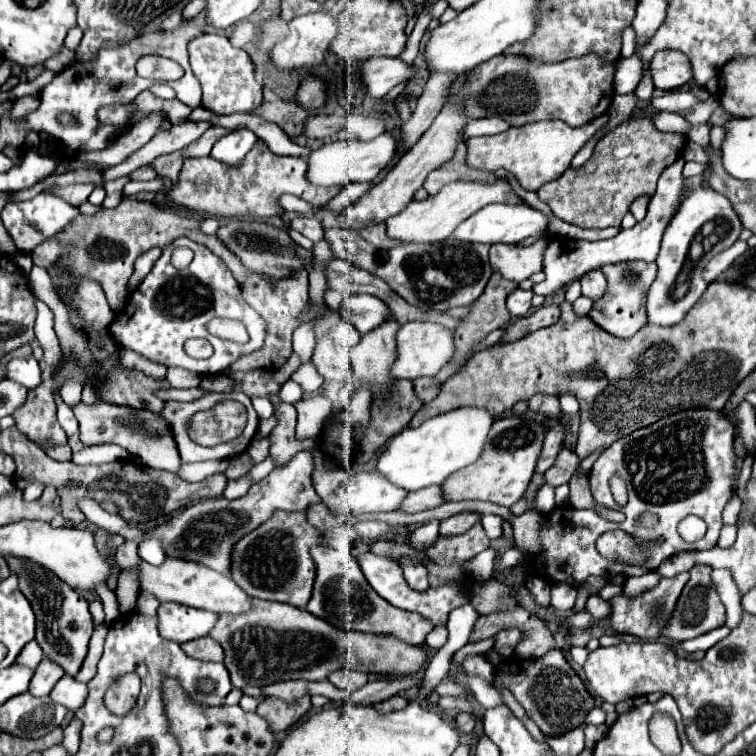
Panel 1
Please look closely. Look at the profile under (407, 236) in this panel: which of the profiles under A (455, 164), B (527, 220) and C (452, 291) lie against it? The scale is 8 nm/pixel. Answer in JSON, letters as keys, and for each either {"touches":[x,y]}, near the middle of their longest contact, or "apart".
{"A":{"touches":[464,181]},"B":{"touches":[484,206]},"C":{"touches":[425,243]}}

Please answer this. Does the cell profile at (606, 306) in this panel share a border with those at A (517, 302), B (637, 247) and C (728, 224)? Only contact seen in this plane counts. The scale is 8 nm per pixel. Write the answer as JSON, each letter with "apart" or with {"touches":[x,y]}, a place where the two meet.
{"A":"apart","B":{"touches":[627,261]},"C":{"touches":[648,290]}}

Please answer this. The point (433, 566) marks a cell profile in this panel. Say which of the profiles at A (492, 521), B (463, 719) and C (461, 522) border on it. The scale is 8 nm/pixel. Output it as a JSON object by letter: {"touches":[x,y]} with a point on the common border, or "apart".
{"A":{"touches":[484,530]},"B":"apart","C":{"touches":[459,534]}}

